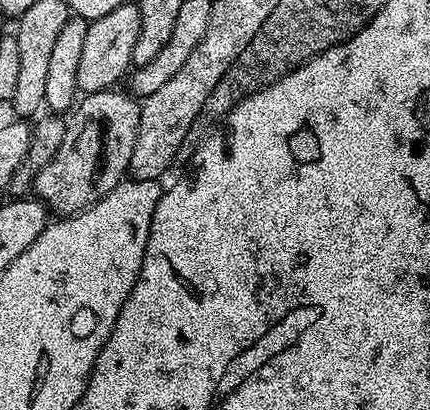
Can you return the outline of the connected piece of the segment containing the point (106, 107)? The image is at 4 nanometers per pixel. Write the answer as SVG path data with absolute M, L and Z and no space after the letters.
M117 87L104 89L80 98L68 118L63 143L59 151L55 151L55 159L39 171L32 192L54 214L81 213L103 199L103 195L110 193L120 181L126 180L131 155L135 151L141 106L136 96L119 90Z

